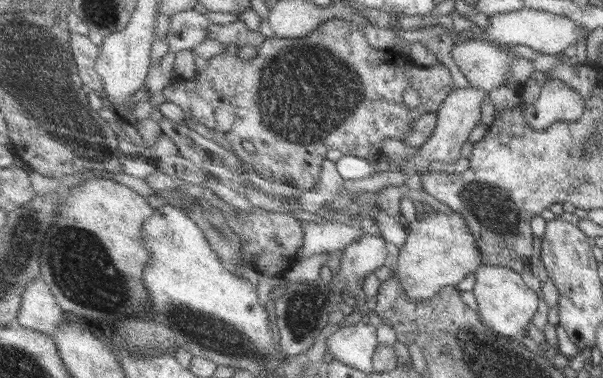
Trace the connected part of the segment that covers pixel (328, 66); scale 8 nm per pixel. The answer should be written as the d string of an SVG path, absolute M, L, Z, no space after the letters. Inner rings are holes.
M334 19L330 22L321 25L316 32L305 37L305 39L264 39L260 46L257 48L258 55L254 59L243 60L239 56L233 55L231 53L222 53L215 58L208 61L207 68L203 72L199 72L197 77L193 80L178 78L175 84L171 84L167 89L163 90L162 94L166 102L173 103L179 106L183 112L191 114L193 118L197 119L198 122L207 126L210 130L216 131L217 121L216 113L217 110L221 108L235 108L235 112L238 113L238 119L233 123L233 128L229 132L224 133L224 138L229 143L229 146L235 152L236 156L247 163L253 171L263 179L270 181L272 183L283 183L289 186L293 186L300 190L315 190L318 186L318 182L322 178L323 164L327 158L327 152L329 150L339 150L342 155L352 155L360 158L369 159L369 157L374 157L375 154L383 154L381 152L381 146L383 146L383 140L385 137L394 138L403 141L404 138L412 131L413 123L419 120L422 116L427 113L438 113L443 106L445 100L449 98L457 90L455 82L453 82L453 76L449 72L449 68L439 64L431 67L420 67L413 64L410 61L409 56L403 55L401 52L395 50L381 50L375 49L367 38L365 34L361 32L361 28L357 24L343 21L341 19ZM405 90L417 92L419 95L419 104L416 108L409 108L403 100L403 94Z

